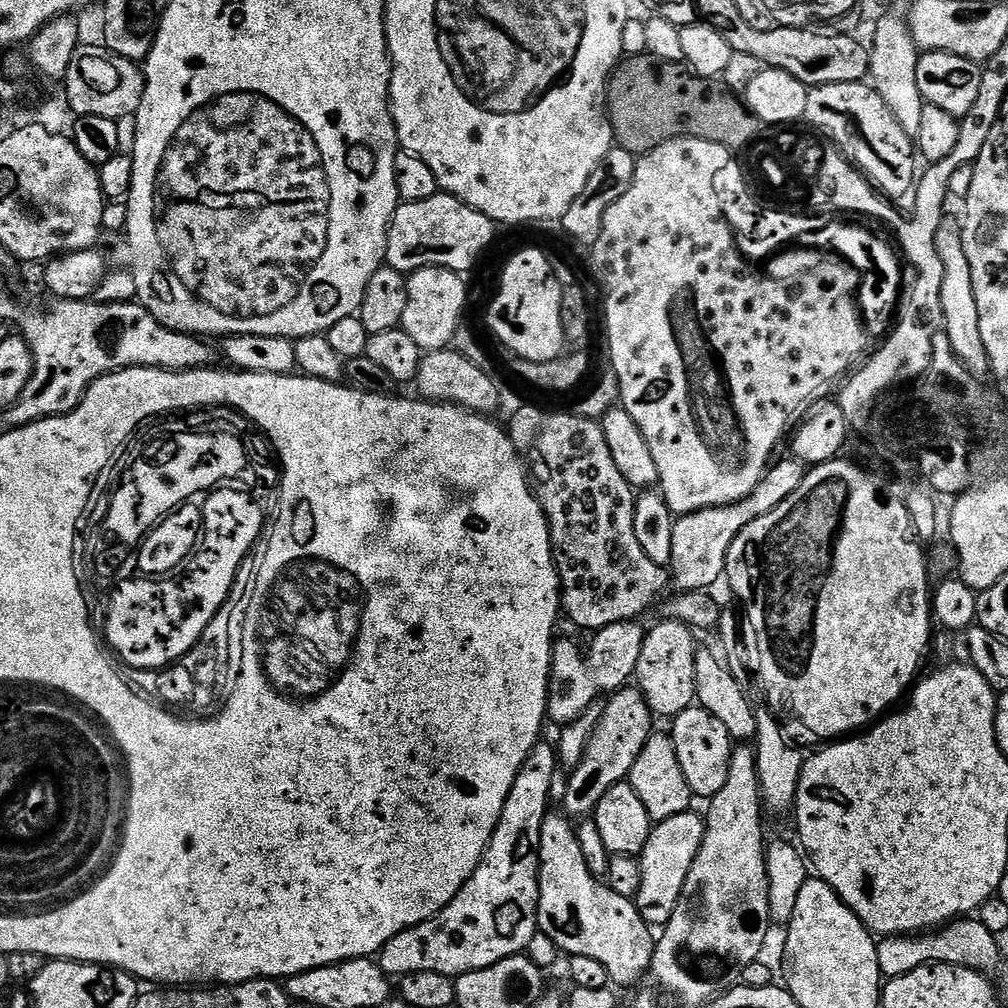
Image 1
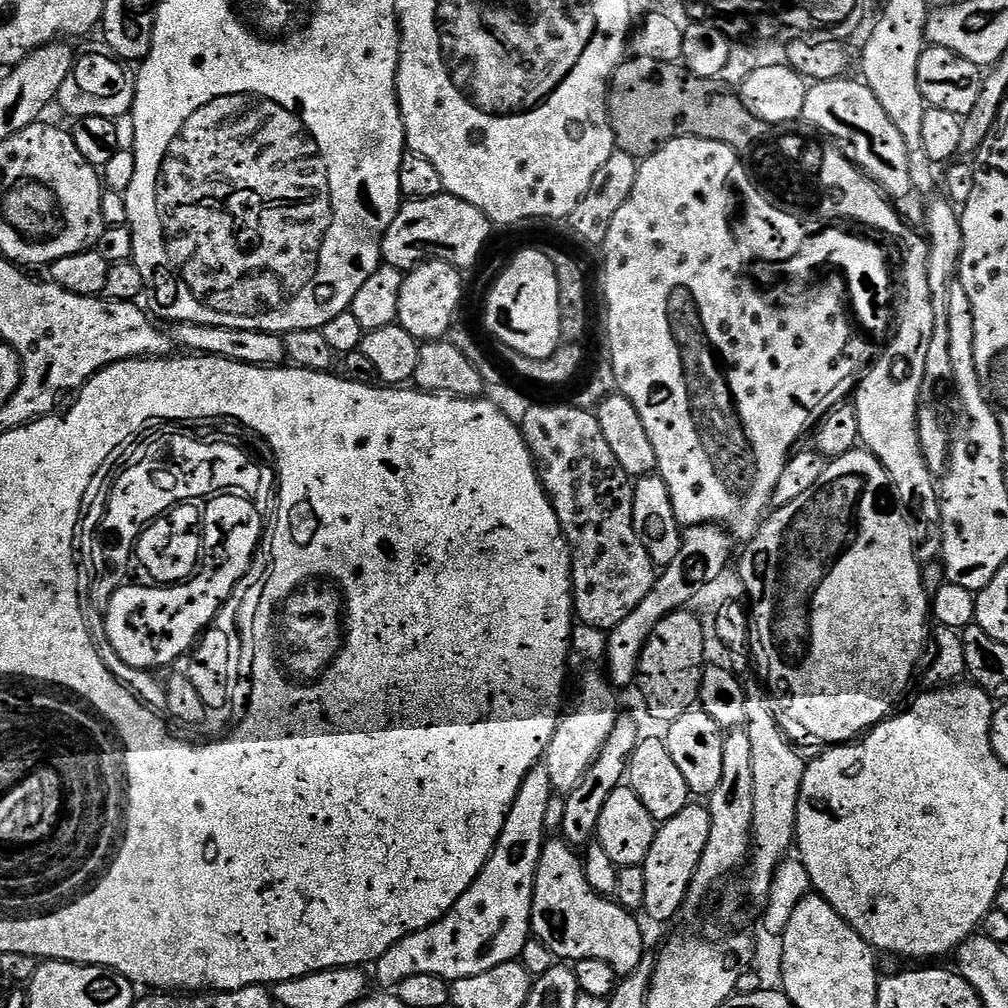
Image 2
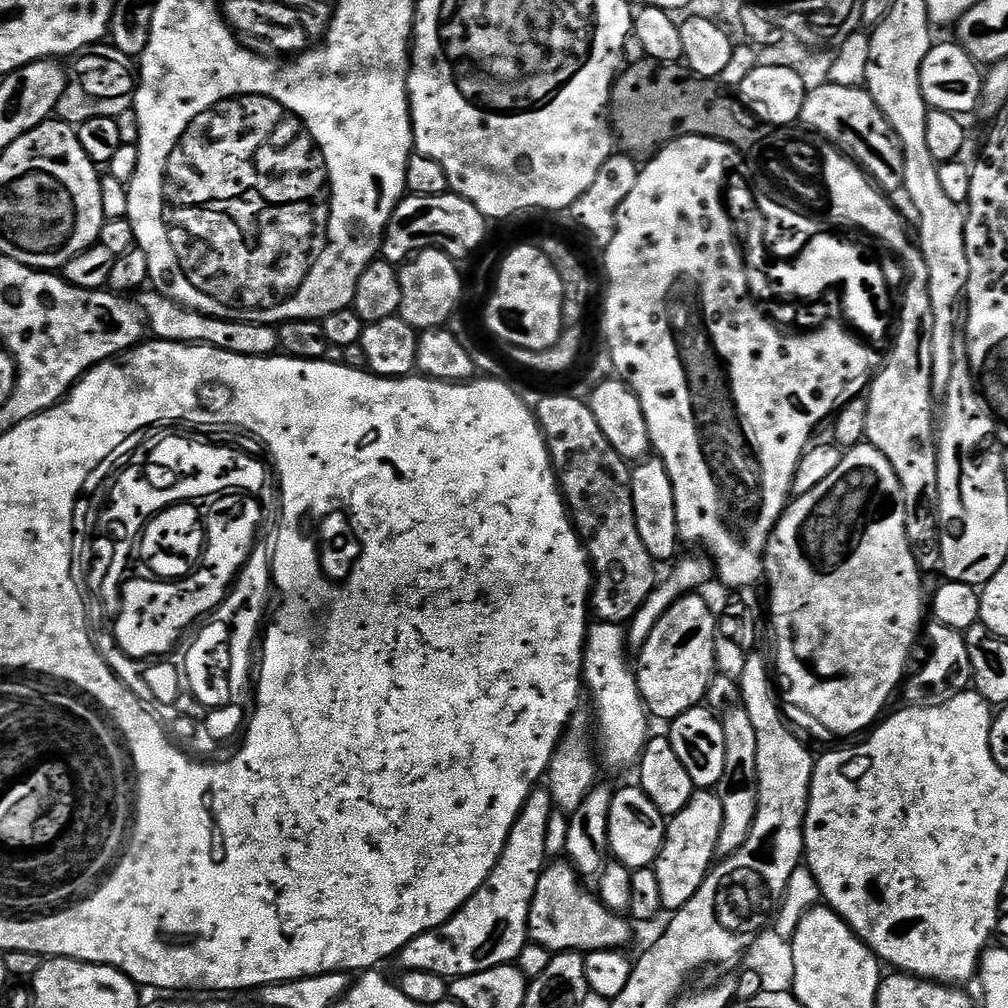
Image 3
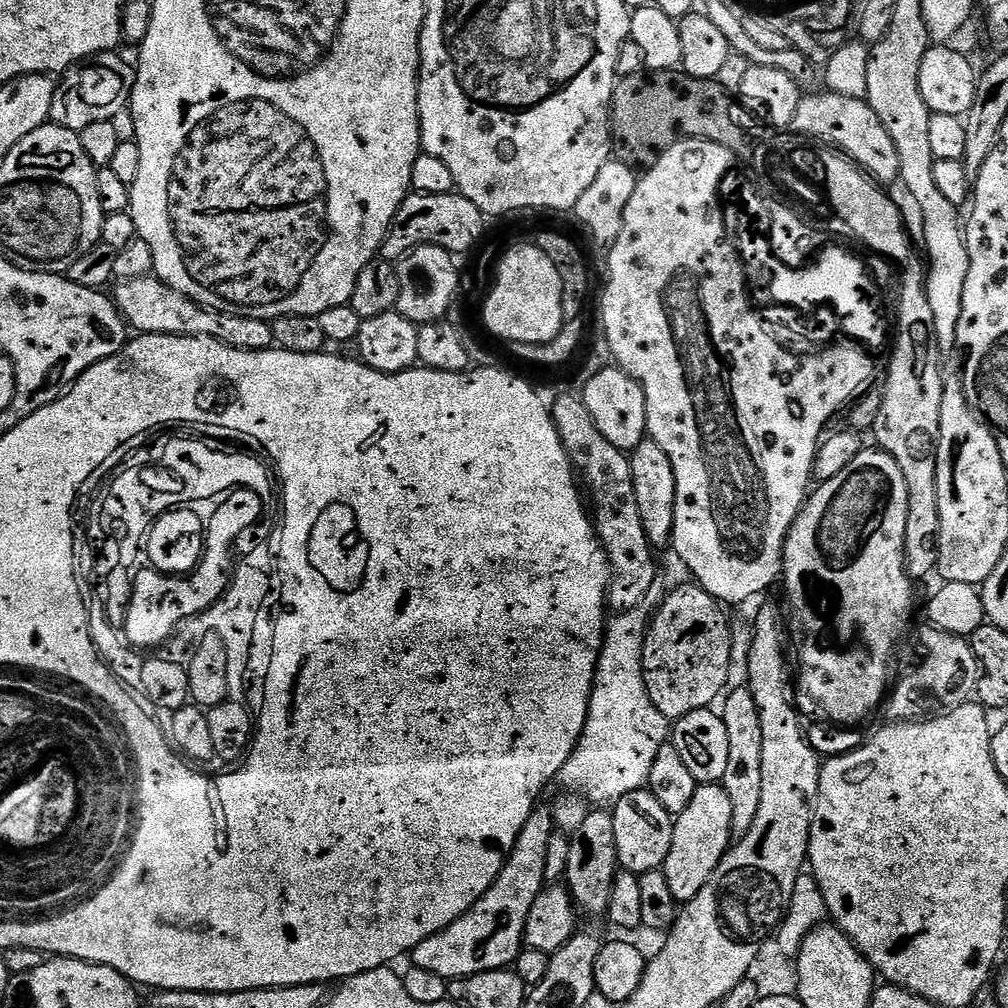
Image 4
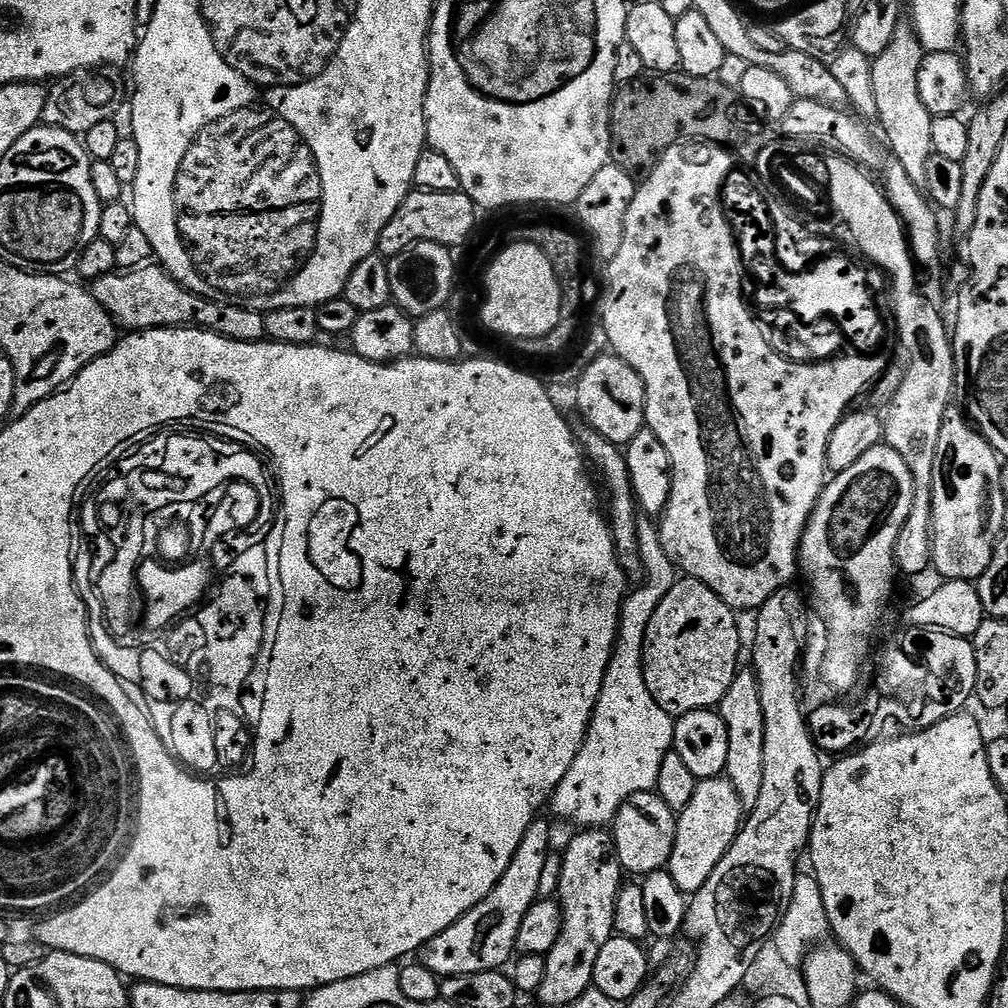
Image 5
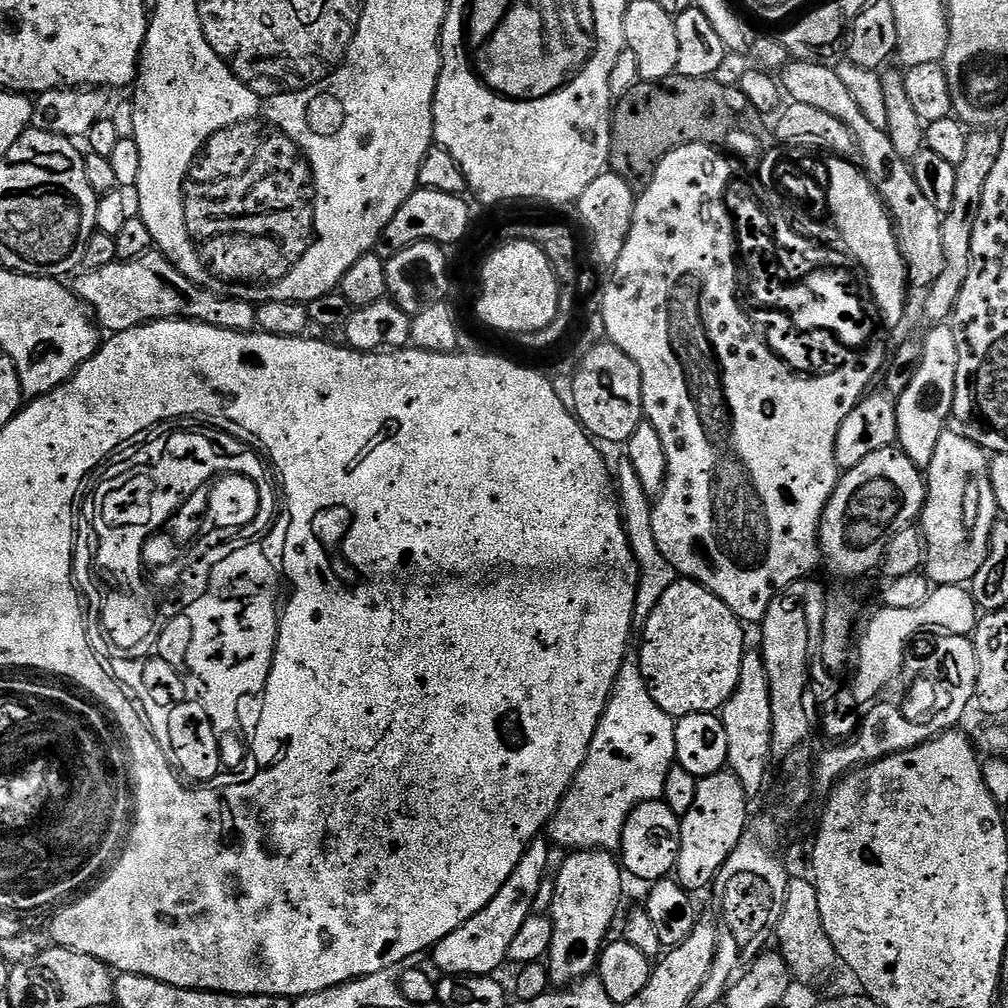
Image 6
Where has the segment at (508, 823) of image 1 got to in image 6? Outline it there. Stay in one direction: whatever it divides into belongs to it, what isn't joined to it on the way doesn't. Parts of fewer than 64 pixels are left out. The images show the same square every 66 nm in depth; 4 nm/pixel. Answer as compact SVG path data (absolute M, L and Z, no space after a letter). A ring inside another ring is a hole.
M537 838L522 854L522 862L506 878L506 886L494 894L494 898L474 918L467 920L454 934L446 934L442 942L430 949L430 957L441 969L441 973L450 976L490 976L508 960L510 942L522 930L522 922L533 915L536 899L540 896L540 887L546 884L546 856L550 844L547 839Z

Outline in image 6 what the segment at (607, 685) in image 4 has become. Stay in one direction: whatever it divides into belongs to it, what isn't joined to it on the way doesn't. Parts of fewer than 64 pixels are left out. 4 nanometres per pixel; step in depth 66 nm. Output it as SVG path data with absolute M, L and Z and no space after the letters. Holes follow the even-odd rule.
M626 454L621 455L620 461L614 464L614 483L620 511L624 517L624 529L632 552L636 556L636 565L640 568L640 580L636 583L634 614L635 623L643 626L650 618L650 614L654 614L654 606L662 602L662 594L666 594L666 590L670 590L670 586L678 578L678 573L674 570L674 566L670 566L670 562L666 562L666 554L658 550L658 538L654 538L654 518L652 517L653 497L646 494L646 486L642 486L642 481L638 478L638 473ZM629 658L624 661L622 670L618 670L618 678L612 687L608 705L598 722L598 730L594 730L586 762L582 762L574 782L566 790L558 810L548 822L546 832L551 843L567 850L619 849L626 820L642 802L663 797L666 778L675 763L676 720L666 714L666 710L662 710L662 706L658 706L654 698L650 698L646 678L642 678L639 659Z

